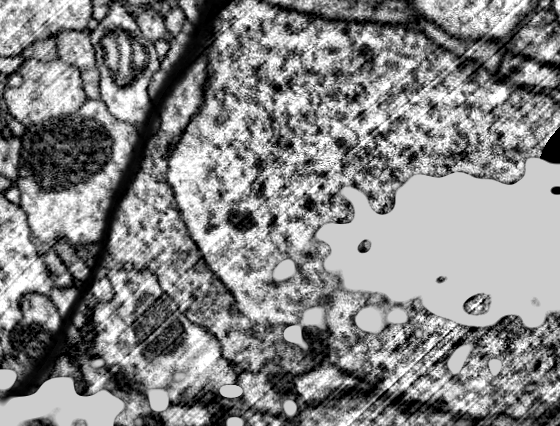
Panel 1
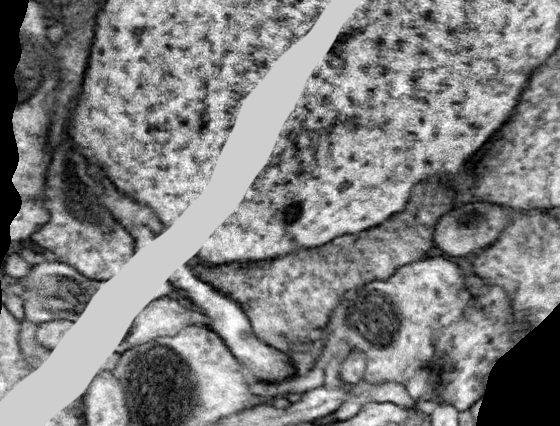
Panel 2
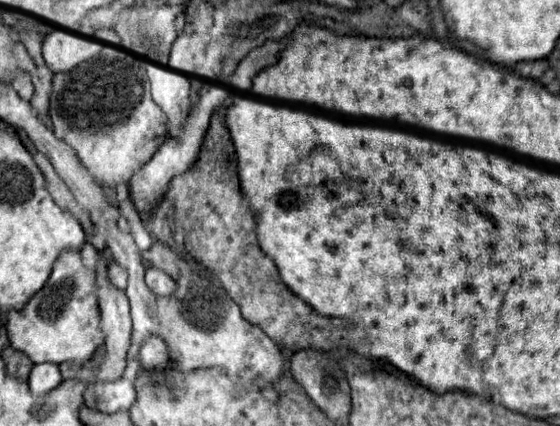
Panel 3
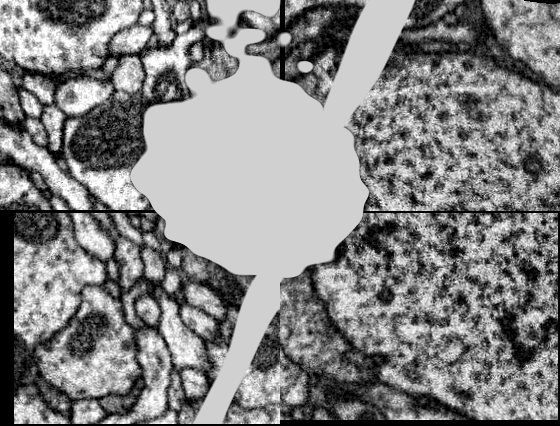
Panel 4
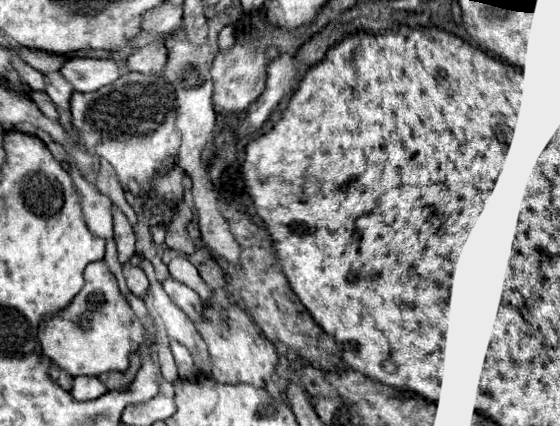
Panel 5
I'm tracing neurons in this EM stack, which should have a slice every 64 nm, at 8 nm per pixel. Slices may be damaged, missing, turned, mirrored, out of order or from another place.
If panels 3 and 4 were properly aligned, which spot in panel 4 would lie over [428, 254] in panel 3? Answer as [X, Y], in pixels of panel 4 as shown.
[468, 299]

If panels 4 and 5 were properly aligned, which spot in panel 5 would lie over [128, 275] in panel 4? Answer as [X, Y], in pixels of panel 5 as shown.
[122, 250]

